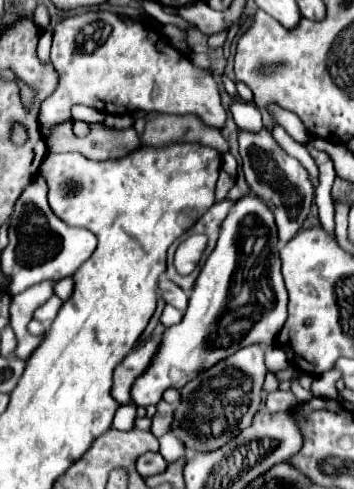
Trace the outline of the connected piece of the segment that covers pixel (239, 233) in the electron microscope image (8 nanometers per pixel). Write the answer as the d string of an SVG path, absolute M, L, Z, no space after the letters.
M251 195L241 197L221 225L217 247L201 267L201 273L191 291L189 307L183 319L177 325L167 327L163 331L157 353L153 355L149 367L139 375L139 379L131 387L131 401L137 407L157 405L167 389L185 387L199 373L211 369L215 363L233 355L235 351L255 343L265 347L273 345L273 339L281 331L281 325L287 321L287 291L279 267L281 261L277 251L277 227L273 215L259 197L251 197Z

